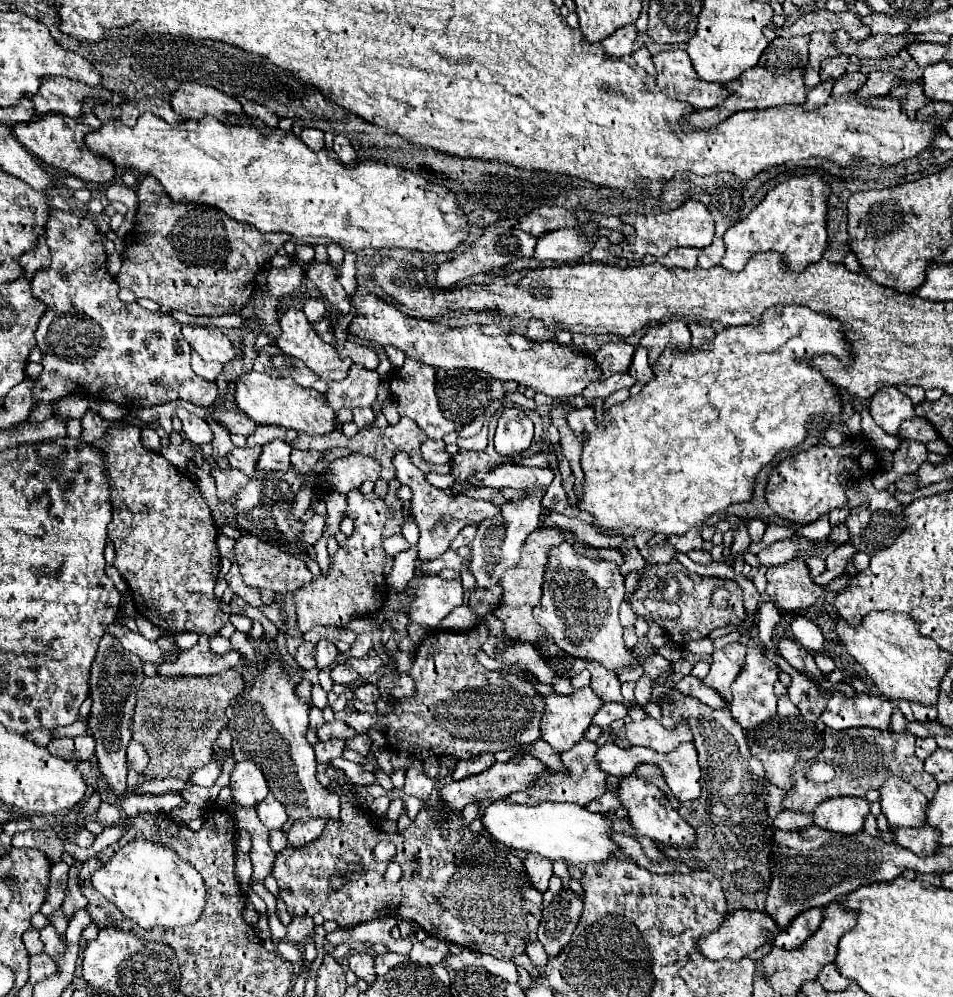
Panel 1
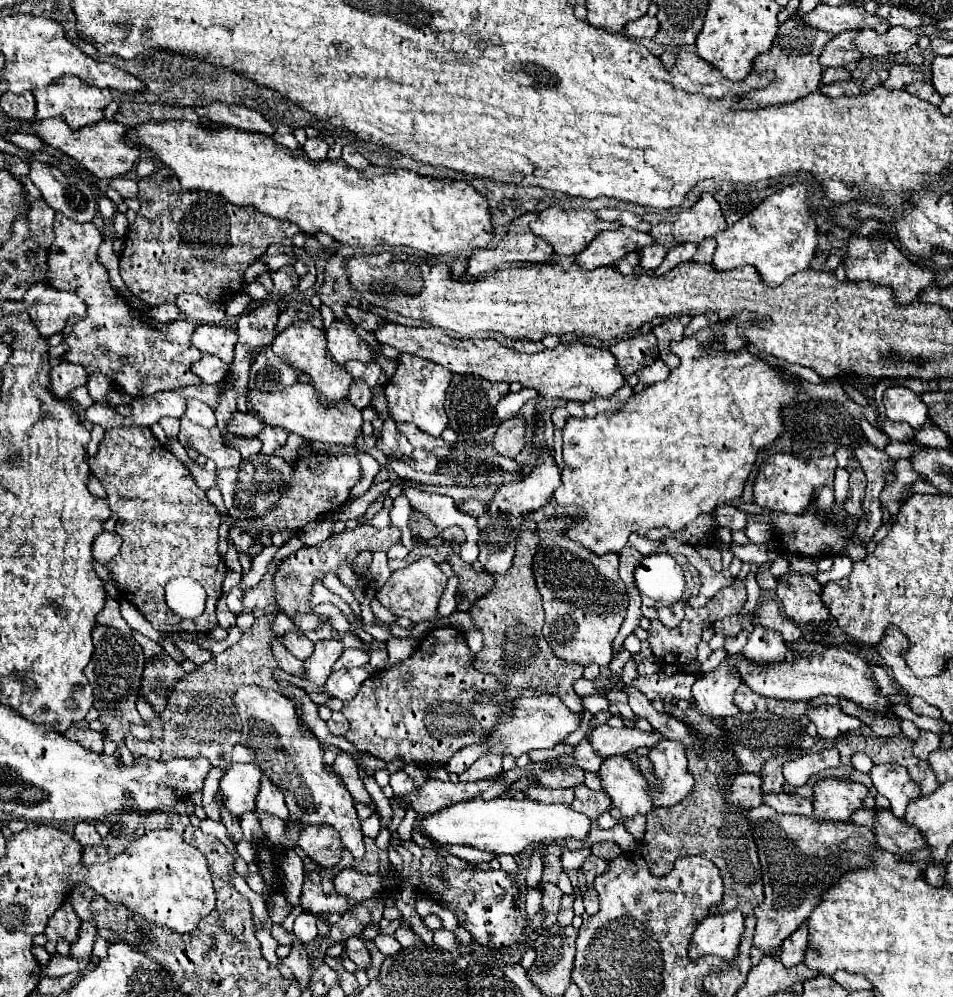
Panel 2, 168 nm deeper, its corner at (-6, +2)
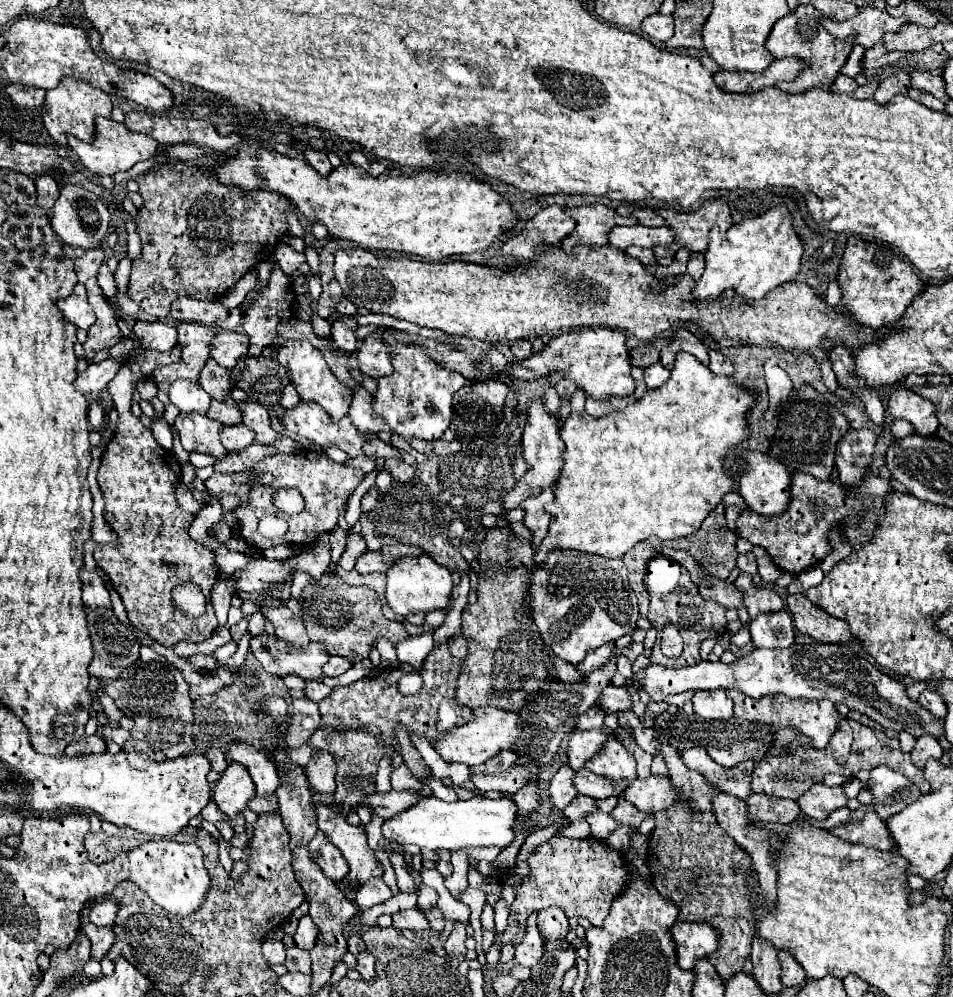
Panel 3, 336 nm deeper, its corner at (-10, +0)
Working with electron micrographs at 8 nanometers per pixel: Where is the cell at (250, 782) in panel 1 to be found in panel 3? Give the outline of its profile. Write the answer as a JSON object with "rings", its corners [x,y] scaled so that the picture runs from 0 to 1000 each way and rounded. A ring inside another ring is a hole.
{"rings":[[[241,765],[231,777],[231,783],[225,787],[222,799],[239,819],[248,819],[248,815],[258,809],[267,795],[267,785],[258,769],[252,765]]]}

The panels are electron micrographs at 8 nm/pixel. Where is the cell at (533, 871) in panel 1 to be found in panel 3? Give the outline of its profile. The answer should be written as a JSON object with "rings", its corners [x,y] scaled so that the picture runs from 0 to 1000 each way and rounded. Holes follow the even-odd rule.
{"rings":[[[577,910],[565,916],[565,932],[567,938],[575,944],[588,944],[596,938],[596,922],[592,914]]]}

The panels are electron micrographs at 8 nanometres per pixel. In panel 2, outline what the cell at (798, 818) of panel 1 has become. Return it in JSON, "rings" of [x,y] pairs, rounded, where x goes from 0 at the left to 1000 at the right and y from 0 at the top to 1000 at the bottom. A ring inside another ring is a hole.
{"rings":[[[818,795],[818,797],[802,797],[802,805],[808,807],[810,811],[814,811],[816,815],[831,815],[831,817],[844,817],[844,819],[850,819],[852,817],[852,805],[839,797],[825,797],[825,795]]]}

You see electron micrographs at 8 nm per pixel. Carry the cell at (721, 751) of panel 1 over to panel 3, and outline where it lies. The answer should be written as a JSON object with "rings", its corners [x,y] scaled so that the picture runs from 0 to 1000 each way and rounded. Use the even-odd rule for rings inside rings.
{"rings":[[[718,805],[690,813],[686,823],[688,831],[680,844],[684,886],[693,898],[709,906],[714,924],[743,926],[753,934],[753,952],[743,958],[743,964],[751,970],[758,984],[762,984],[779,974],[793,938],[789,910],[785,910],[787,896],[783,892],[783,882],[789,878],[787,858],[764,840],[747,815],[724,815]]]}

